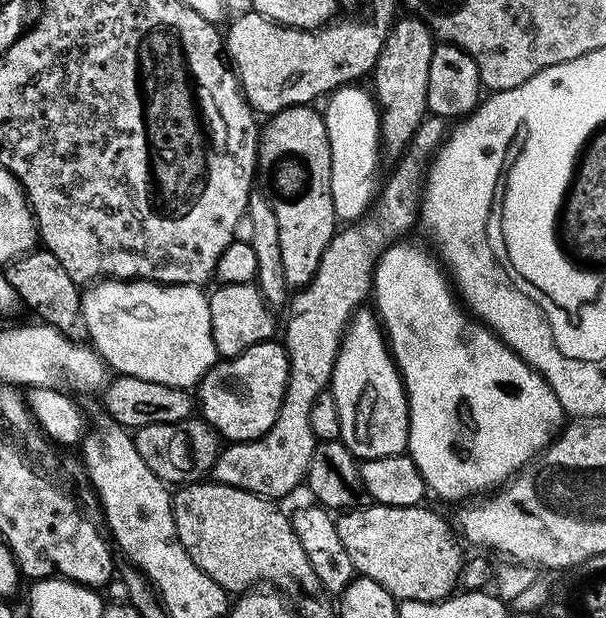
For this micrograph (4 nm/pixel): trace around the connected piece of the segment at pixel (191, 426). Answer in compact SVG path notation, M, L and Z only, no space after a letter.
M200 418L179 424L142 426L135 429L134 439L138 454L142 454L142 462L146 462L146 466L154 470L157 478L169 486L203 481L211 473L214 462L222 451L221 437Z

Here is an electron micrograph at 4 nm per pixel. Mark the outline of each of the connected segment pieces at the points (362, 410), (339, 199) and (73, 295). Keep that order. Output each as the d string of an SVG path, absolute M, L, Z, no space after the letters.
M371 307L361 312L353 311L344 330L344 340L340 343L340 353L332 371L330 391L340 419L340 431L349 434L345 437L345 444L352 451L357 461L373 460L383 456L398 456L408 446L408 396L404 392L404 380L396 361L388 347L386 333Z
M360 86L337 88L327 97L326 103L328 109L323 109L322 115L330 142L330 190L334 198L334 210L341 221L359 221L378 196L376 171L380 168L382 157L380 112L375 99L369 93L367 96Z
M46 250L26 252L3 265L2 275L14 286L19 303L37 312L45 324L56 327L66 338L79 342L88 340L88 327L82 310L82 288L62 270L58 258Z

